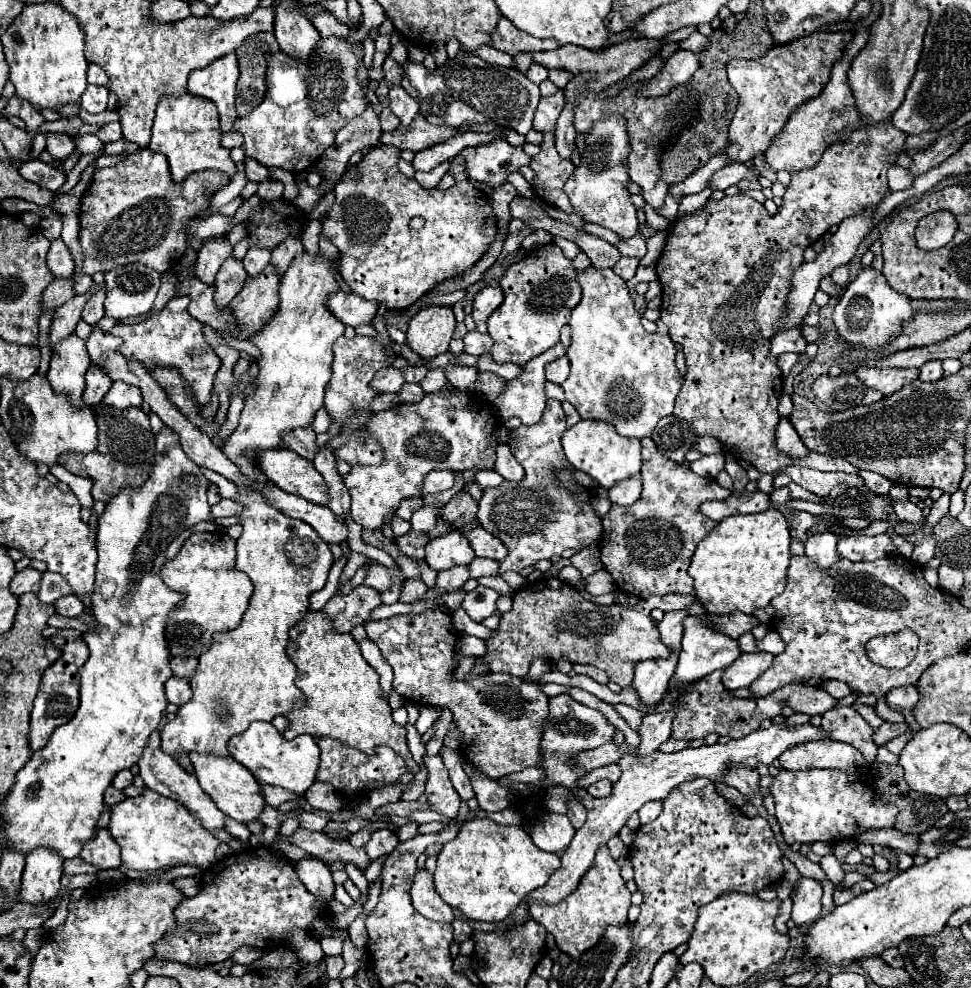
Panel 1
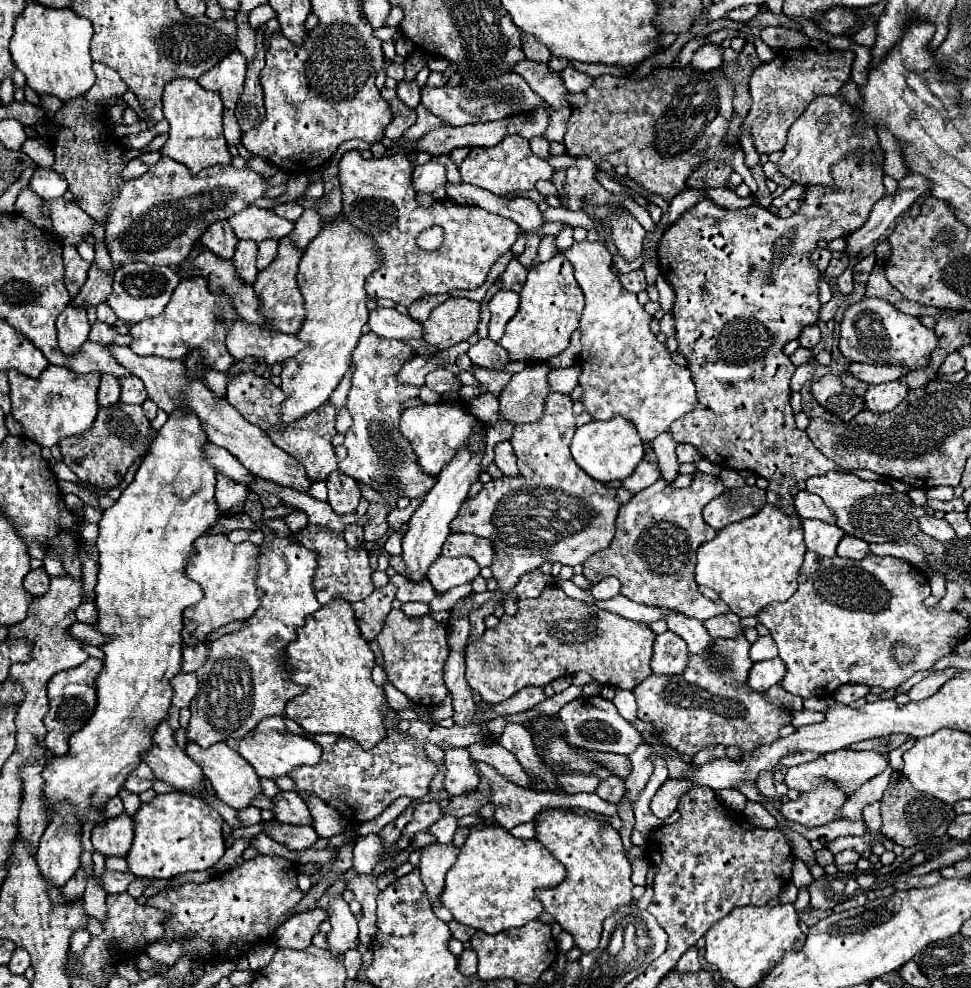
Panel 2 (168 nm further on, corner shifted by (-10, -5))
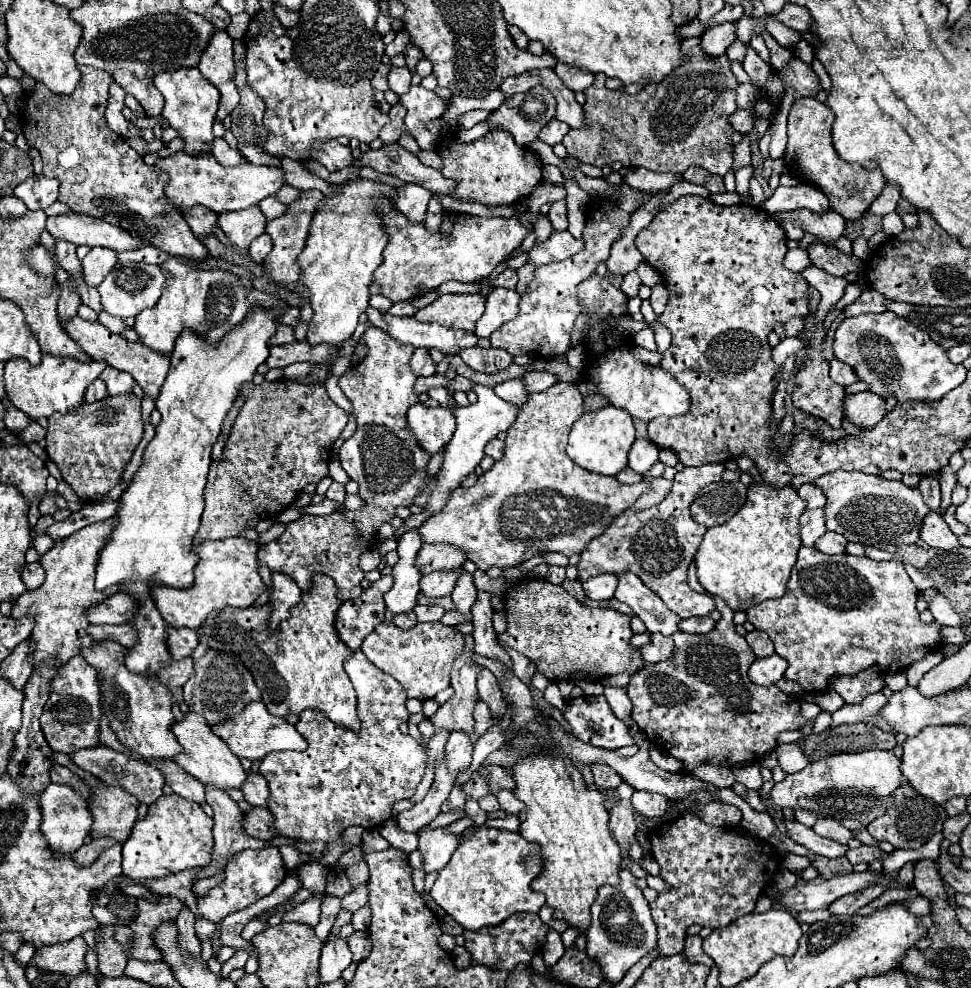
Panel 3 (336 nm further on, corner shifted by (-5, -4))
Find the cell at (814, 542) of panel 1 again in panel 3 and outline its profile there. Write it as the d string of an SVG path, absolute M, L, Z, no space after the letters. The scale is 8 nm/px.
M823 508L805 510L803 516L799 518L799 522L801 522L801 540L805 546L815 546L815 540L827 532Z

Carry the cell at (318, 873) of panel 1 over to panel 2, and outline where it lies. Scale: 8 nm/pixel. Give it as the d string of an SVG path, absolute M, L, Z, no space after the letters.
M342 895L330 897L330 905L328 905L328 915L330 915L330 925L332 931L328 933L328 945L334 957L342 959L342 955L356 947L358 941L358 921L352 915L348 903L344 901Z

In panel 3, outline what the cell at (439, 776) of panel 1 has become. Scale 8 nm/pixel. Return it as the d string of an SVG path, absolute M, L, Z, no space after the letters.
M459 730L451 732L445 746L449 768L455 772L467 770L471 762L471 750L473 750L473 742L465 732L459 732Z

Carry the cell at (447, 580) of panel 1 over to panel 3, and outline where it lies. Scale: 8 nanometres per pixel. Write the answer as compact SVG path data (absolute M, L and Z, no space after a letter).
M419 604L413 608L413 612L417 614L419 622L437 622L445 614L445 610L441 610L441 606L419 606Z

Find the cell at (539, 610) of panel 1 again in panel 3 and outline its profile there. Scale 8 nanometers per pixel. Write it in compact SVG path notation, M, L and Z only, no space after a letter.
M525 580L515 588L505 592L505 614L507 614L507 632L499 636L505 646L515 648L517 652L525 654L529 660L535 662L537 670L545 674L549 680L601 680L611 674L621 672L637 672L643 668L641 654L629 648L629 638L633 636L629 626L629 616L613 610L613 608L587 608L579 604L563 586L555 586L547 580Z

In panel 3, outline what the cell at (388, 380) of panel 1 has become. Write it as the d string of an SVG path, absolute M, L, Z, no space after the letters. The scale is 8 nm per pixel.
M415 348L415 354L411 358L411 370L417 374L417 376L431 376L435 372L437 364L431 360L429 356L429 350L425 348Z

